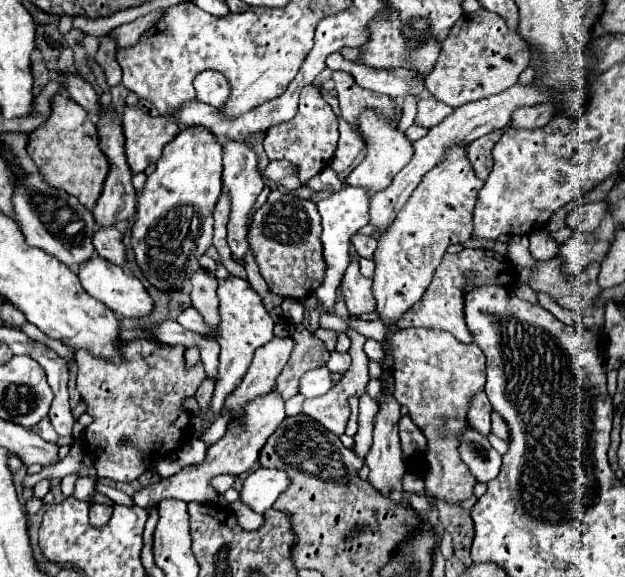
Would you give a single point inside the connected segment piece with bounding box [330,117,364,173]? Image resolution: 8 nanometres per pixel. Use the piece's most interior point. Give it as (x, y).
(348, 147)

